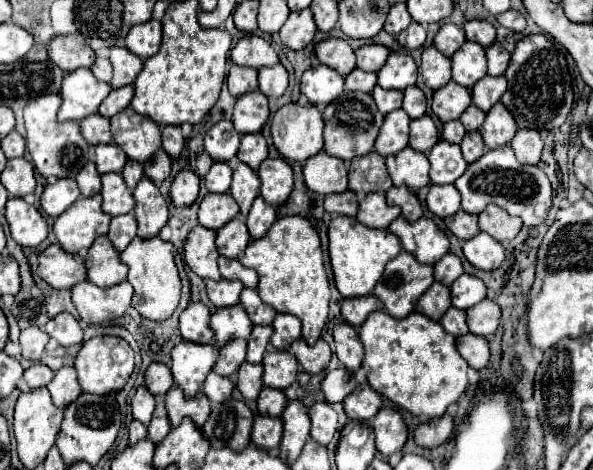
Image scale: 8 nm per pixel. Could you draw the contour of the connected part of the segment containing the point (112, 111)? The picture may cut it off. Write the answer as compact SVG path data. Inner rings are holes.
M121 86L121 88L113 88L109 92L109 96L103 100L101 108L99 108L99 114L105 116L105 118L111 118L115 116L117 112L121 112L123 108L129 106L129 102L133 100L133 86Z

